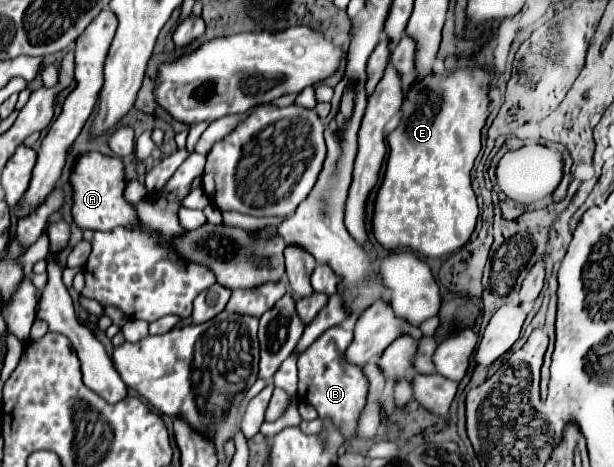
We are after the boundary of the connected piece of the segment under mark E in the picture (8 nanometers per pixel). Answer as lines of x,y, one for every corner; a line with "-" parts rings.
458,70
448,78
428,76
410,88
402,110
402,124
388,136
390,156
386,164
384,182
378,190
374,204
374,238
386,250
410,248
428,258
440,258
462,248
476,226
478,204
470,184
470,170
480,152
480,132
490,114
488,98
488,70

